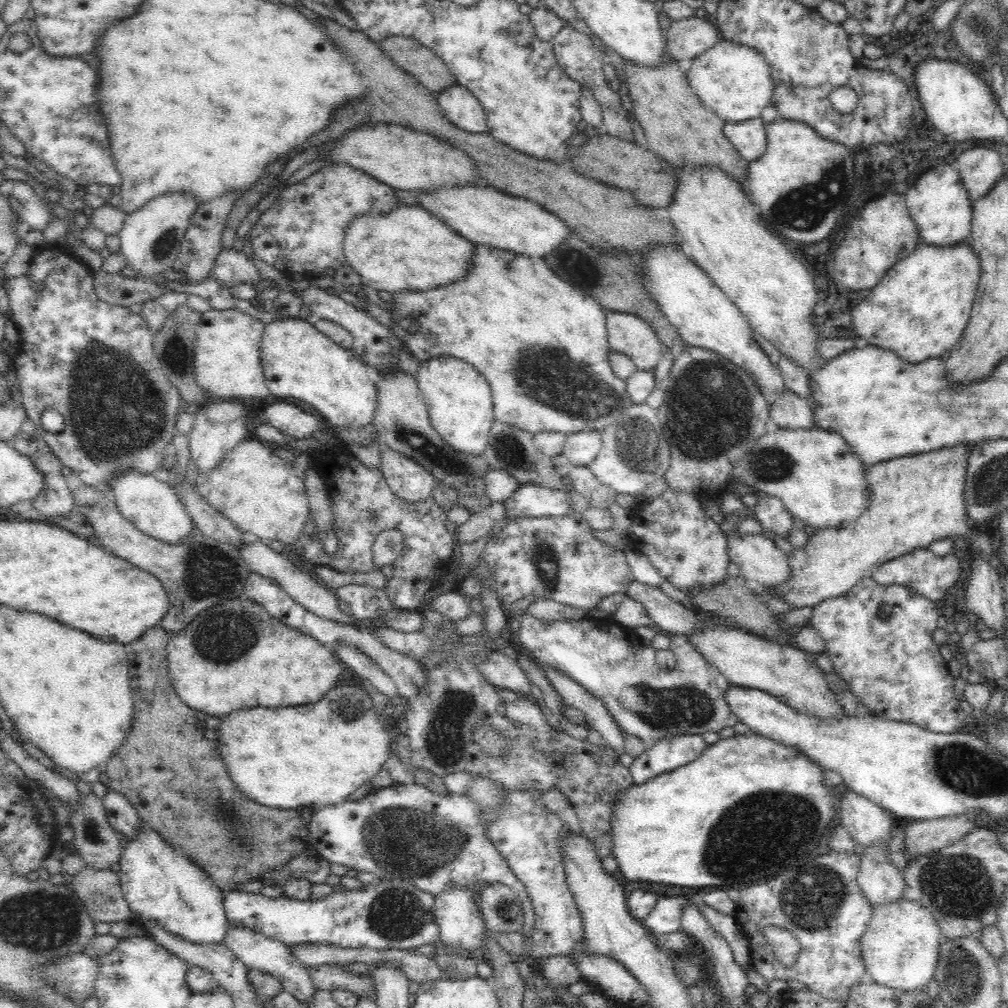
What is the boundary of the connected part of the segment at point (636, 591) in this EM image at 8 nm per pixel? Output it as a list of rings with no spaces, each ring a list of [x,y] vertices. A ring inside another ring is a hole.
[[[632,582],[627,591],[628,597],[640,602],[653,622],[653,625],[667,635],[684,635],[687,638],[702,630],[704,615],[692,612],[684,605],[675,602],[658,588],[640,582]]]

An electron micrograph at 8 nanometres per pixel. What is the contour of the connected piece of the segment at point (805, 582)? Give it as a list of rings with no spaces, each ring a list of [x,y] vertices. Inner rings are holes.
[[[958,445],[950,448],[939,448],[938,450],[931,450],[930,452],[896,457],[871,465],[865,474],[867,486],[869,486],[871,492],[868,508],[856,520],[846,521],[839,527],[819,528],[816,531],[816,534],[812,535],[808,539],[808,542],[803,549],[794,549],[792,554],[787,556],[788,565],[790,565],[790,575],[792,575],[792,578],[790,578],[788,582],[784,583],[784,586],[780,586],[778,590],[774,590],[774,592],[771,591],[771,593],[793,607],[814,607],[816,604],[819,604],[819,602],[824,600],[843,596],[846,594],[846,592],[849,592],[860,580],[872,577],[873,571],[878,568],[878,566],[885,564],[890,560],[896,559],[898,556],[902,556],[903,554],[912,552],[913,550],[919,548],[928,547],[931,542],[940,540],[940,538],[969,538],[973,533],[973,529],[966,523],[967,516],[966,513],[964,513],[965,500],[962,492],[964,492],[964,480],[966,480],[966,475],[964,474],[966,474],[966,458],[968,456],[968,448],[972,447],[972,445]]]

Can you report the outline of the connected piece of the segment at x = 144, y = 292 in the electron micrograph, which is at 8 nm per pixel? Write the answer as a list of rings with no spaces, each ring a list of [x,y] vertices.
[[[102,270],[94,272],[92,286],[98,299],[112,306],[123,307],[144,303],[168,292],[164,281],[123,278],[119,273],[105,273]]]

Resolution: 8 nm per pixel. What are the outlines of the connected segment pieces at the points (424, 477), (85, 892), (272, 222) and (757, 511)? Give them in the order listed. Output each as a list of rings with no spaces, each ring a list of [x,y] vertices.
[[[382,447],[381,471],[390,490],[398,498],[418,502],[432,497],[436,483],[434,477],[410,457]]]
[[[87,866],[68,878],[68,883],[95,923],[112,924],[132,918],[128,902],[122,897],[118,872]]]
[[[332,163],[284,188],[274,204],[262,213],[260,219],[252,226],[244,239],[249,241],[258,259],[274,266],[286,278],[322,273],[328,267],[340,270],[347,266],[347,260],[343,253],[343,242],[346,228],[350,226],[350,222],[360,216],[384,216],[396,207],[404,205],[396,198],[396,194],[394,188],[376,180],[359,168],[352,168],[349,164],[344,163]]]
[[[756,492],[756,504],[752,509],[752,517],[762,527],[762,535],[774,538],[780,537],[787,540],[794,528],[794,517],[777,497],[766,492]]]

